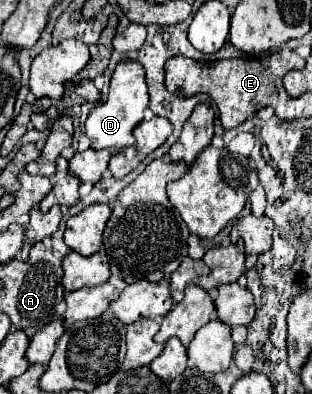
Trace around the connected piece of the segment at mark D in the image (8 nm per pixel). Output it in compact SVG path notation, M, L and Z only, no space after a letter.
M121 61L115 67L115 73L111 77L109 97L103 105L95 105L85 121L85 133L91 141L93 149L125 149L135 143L133 129L137 123L143 121L143 111L149 105L147 95L147 83L145 83L145 69L139 61Z

